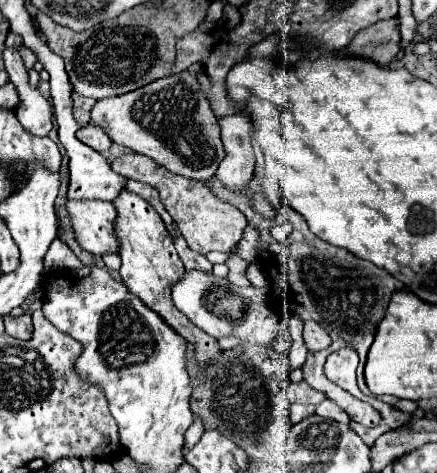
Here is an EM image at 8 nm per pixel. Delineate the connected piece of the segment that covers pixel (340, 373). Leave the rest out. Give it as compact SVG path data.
M341 348L333 354L329 354L327 362L325 362L325 376L335 382L337 386L345 388L347 392L351 392L353 396L363 396L363 392L357 388L357 380L355 380L355 366L359 364L359 356L353 348Z

